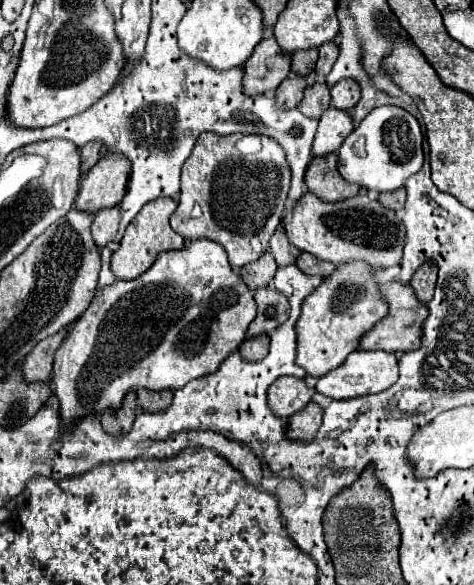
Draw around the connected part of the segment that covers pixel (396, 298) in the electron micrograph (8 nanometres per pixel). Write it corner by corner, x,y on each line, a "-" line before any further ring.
401,282
381,284
381,294
387,298
389,314
361,338
361,348
363,350
383,350
383,352
393,352
393,354
405,354
405,352
417,350
417,346
421,346
423,322
429,316
427,304
417,300
409,284
401,284

